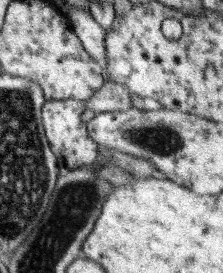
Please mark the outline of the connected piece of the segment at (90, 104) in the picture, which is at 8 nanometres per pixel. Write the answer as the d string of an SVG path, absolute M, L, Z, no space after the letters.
M106 79L92 99L84 99L86 101L84 107L96 115L106 111L126 111L126 109L132 109L130 97L132 97L132 91L126 85Z

